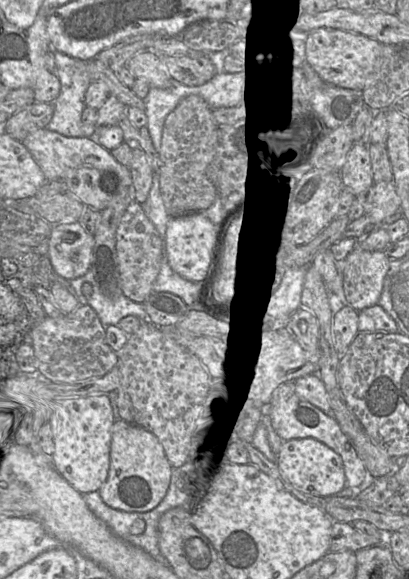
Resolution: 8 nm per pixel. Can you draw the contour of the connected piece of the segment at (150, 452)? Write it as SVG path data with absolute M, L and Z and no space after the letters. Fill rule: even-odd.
M123 420L116 421L112 429L108 477L98 492L111 508L126 512L148 512L166 496L172 470L163 446L154 434Z

